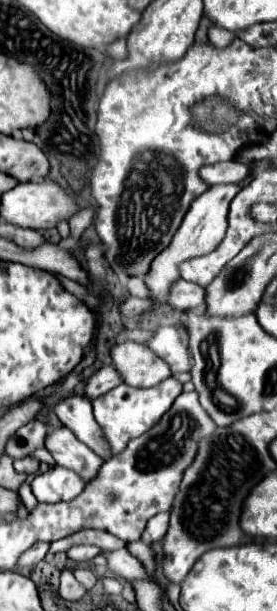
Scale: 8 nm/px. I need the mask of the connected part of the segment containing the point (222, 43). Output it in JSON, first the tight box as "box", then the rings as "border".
{"box":[208,25,234,48],"border":[[[212,25],[208,29],[208,39],[217,48],[226,47],[234,38],[233,33],[216,26]]]}

